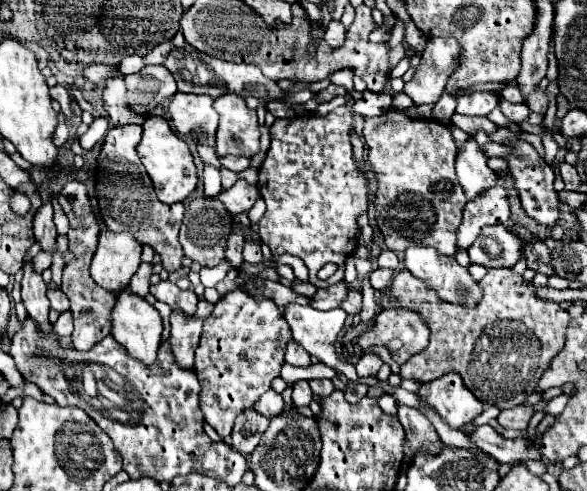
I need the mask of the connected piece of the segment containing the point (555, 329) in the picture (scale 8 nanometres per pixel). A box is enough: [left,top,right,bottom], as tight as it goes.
[381,269,571,409]

